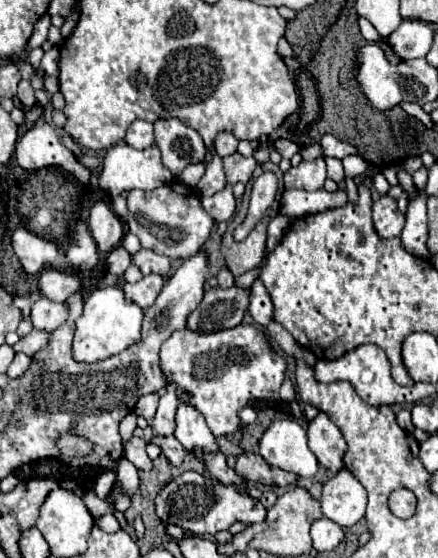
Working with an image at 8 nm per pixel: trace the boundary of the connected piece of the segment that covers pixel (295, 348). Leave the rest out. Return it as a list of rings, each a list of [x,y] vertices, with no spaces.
[[[271,320],[271,324],[267,326],[267,330],[269,330],[269,334],[277,340],[277,344],[287,352],[287,354],[291,354],[291,356],[295,356],[297,360],[299,358],[303,358],[307,364],[315,364],[317,362],[317,358],[315,358],[315,354],[311,352],[311,350],[307,350],[307,348],[303,348],[303,346],[299,346],[295,340],[293,340],[293,336],[279,324],[279,322],[275,322],[275,320]]]

